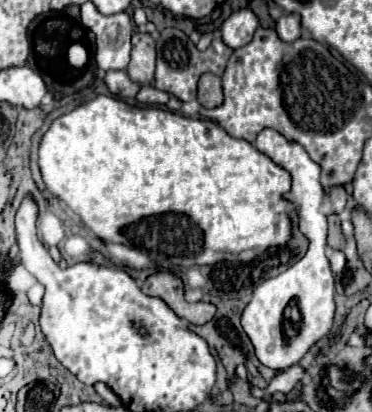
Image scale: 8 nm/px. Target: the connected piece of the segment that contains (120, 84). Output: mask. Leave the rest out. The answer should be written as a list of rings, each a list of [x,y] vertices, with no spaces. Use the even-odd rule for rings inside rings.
[[[111,70],[105,76],[105,84],[111,94],[119,98],[135,98],[137,92],[141,90],[141,84],[133,82],[125,70]]]

